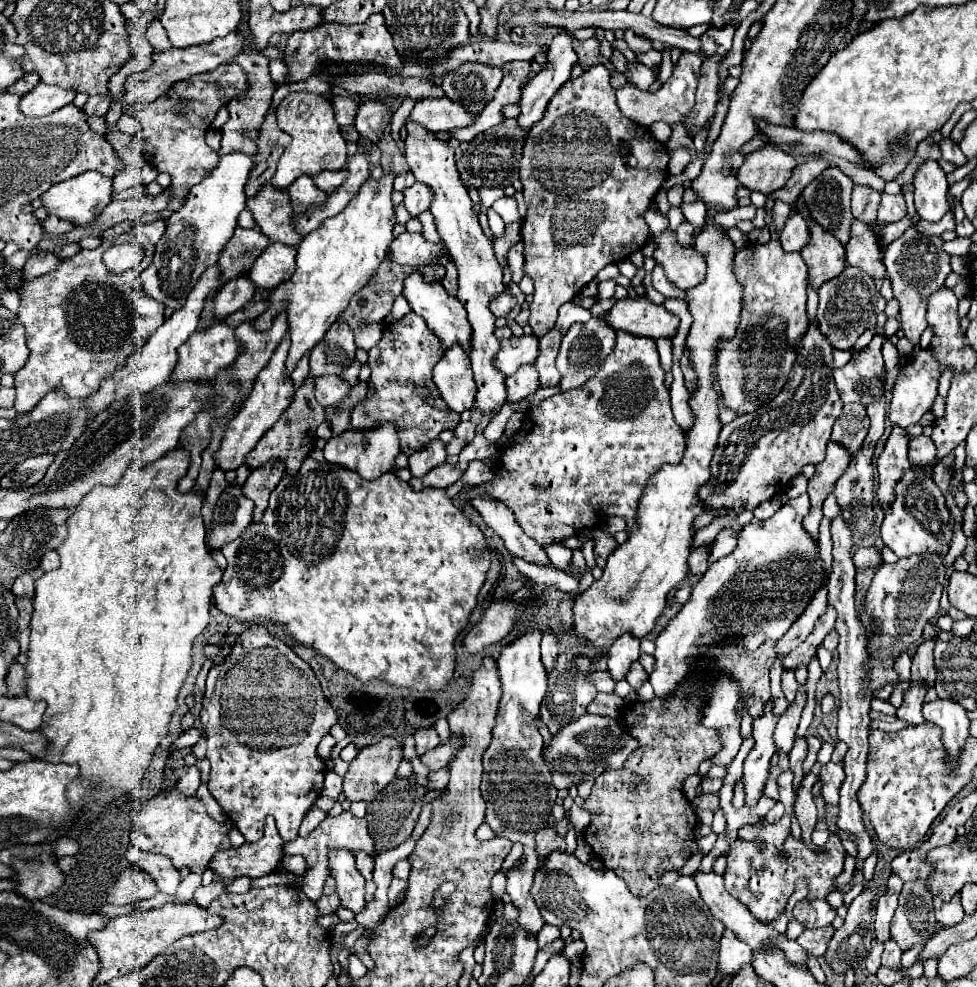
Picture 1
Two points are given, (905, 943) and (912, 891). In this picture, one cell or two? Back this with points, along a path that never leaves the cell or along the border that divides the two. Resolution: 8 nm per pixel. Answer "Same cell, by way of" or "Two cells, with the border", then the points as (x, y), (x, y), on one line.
Same cell, by way of (901, 934)

